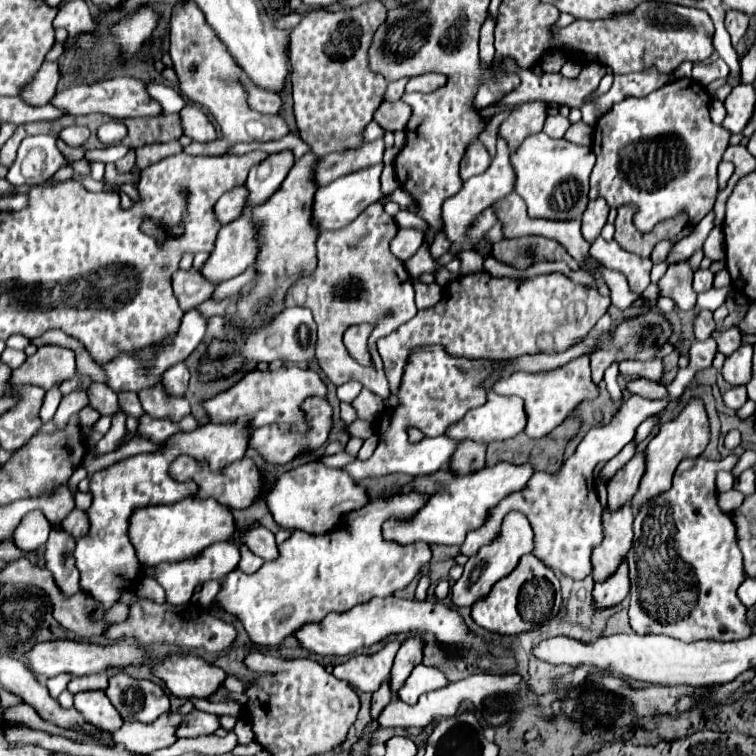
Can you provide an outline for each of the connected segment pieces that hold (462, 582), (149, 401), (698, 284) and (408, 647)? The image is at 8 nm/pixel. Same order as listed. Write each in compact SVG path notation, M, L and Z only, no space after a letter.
M517 511L507 513L507 517L503 519L503 525L501 525L501 535L491 545L481 547L479 553L469 557L469 561L465 563L465 571L463 571L461 579L451 587L453 605L457 605L457 607L471 607L477 601L485 599L491 593L493 585L499 579L503 579L505 575L509 575L517 567L519 559L523 555L531 553L531 551L533 551L533 529L531 529L527 517L517 513Z
M161 383L155 385L149 391L141 391L139 399L141 399L143 409L155 419L169 419L173 423L179 423L183 417L187 417L191 413L187 399L171 399L171 397L167 397L163 393Z
M697 269L695 271L695 277L693 277L693 289L697 291L697 293L705 293L705 291L709 291L709 289L713 289L713 273L707 269Z
M419 637L407 639L401 645L401 649L397 651L397 657L395 657L395 663L393 663L393 669L391 669L391 677L389 677L389 687L391 687L395 699L397 699L397 693L399 693L399 687L403 687L403 683L411 675L413 667L421 663L421 657L423 657L421 651L423 651L423 643L421 643Z

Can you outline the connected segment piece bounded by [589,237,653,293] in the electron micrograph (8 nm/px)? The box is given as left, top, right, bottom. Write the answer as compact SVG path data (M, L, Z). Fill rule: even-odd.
M601 237L591 243L591 257L597 259L601 265L605 265L607 269L615 269L619 273L623 273L629 281L629 287L633 293L643 293L647 289L647 285L651 283L651 259L643 259L635 253L629 253L625 249L621 249L615 241L607 243Z

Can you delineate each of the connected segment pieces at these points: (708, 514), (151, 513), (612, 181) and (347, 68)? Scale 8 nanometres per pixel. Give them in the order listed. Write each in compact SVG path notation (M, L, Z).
M729 455L721 461L709 461L703 457L681 461L675 471L671 489L651 499L637 513L633 523L633 547L627 553L631 577L629 621L637 635L671 635L681 641L737 641L751 635L747 607L739 601L735 593L737 587L745 581L743 559L735 543L735 525L719 509L715 487L717 473L731 473L737 465L737 459L737 455Z
M183 499L171 505L153 505L137 509L131 515L131 543L135 545L137 557L145 567L159 563L175 563L189 559L191 555L199 555L205 547L217 541L231 541L237 533L233 513L215 503L215 499Z
M675 79L647 97L627 97L615 103L595 125L593 151L597 163L591 173L589 199L603 197L615 209L633 203L637 207L635 227L643 233L657 223L687 213L687 223L699 223L715 205L717 197L717 167L729 147L731 131L715 125L709 117L709 95L693 79Z
M369 1L351 11L309 11L293 29L289 51L295 119L301 139L317 157L363 145L363 131L373 121L387 91L383 75L373 73L367 63L371 39L385 21L385 5Z

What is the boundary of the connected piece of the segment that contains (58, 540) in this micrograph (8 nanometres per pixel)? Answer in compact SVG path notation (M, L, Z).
M51 531L47 541L47 551L43 555L47 569L53 573L55 583L63 595L75 595L79 591L79 571L73 565L75 539L67 531Z

